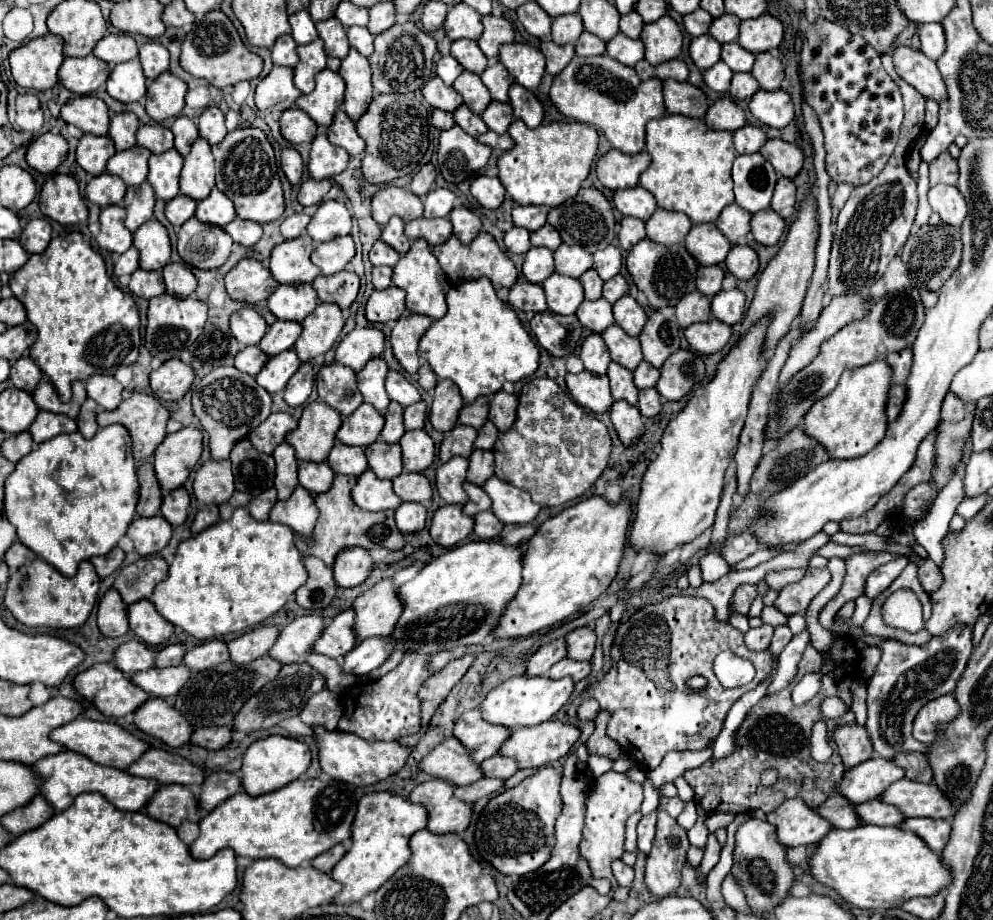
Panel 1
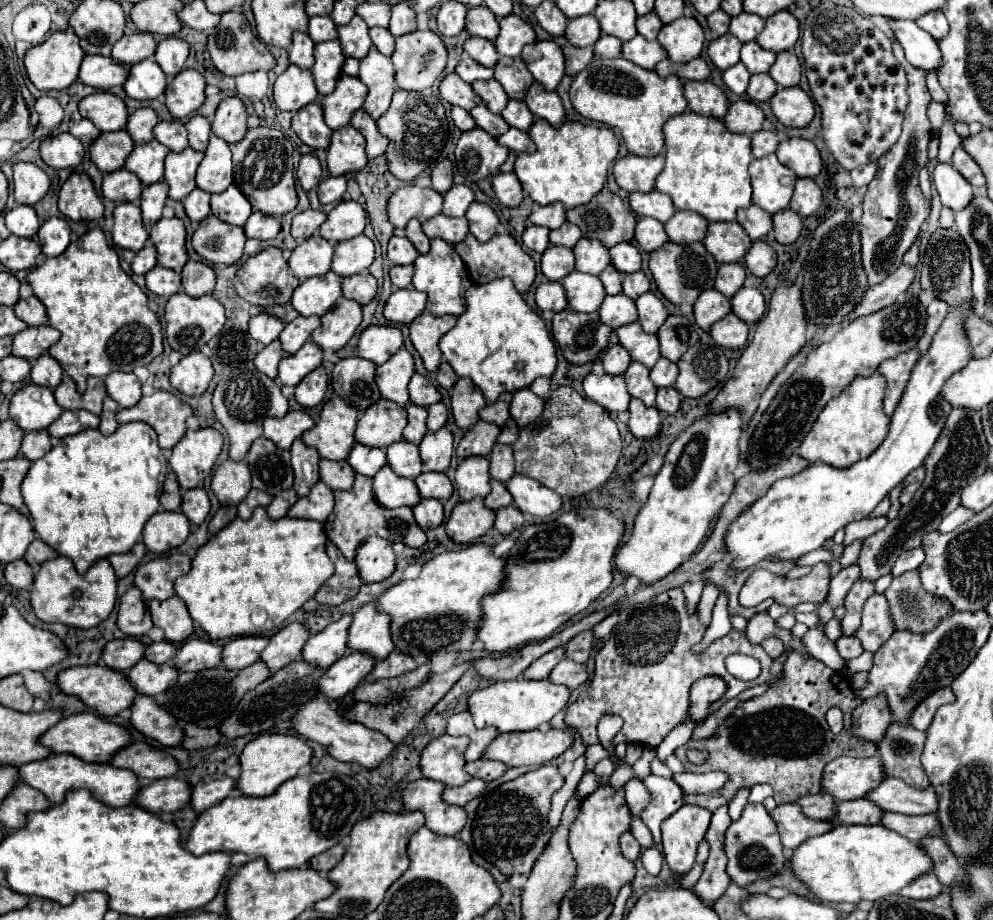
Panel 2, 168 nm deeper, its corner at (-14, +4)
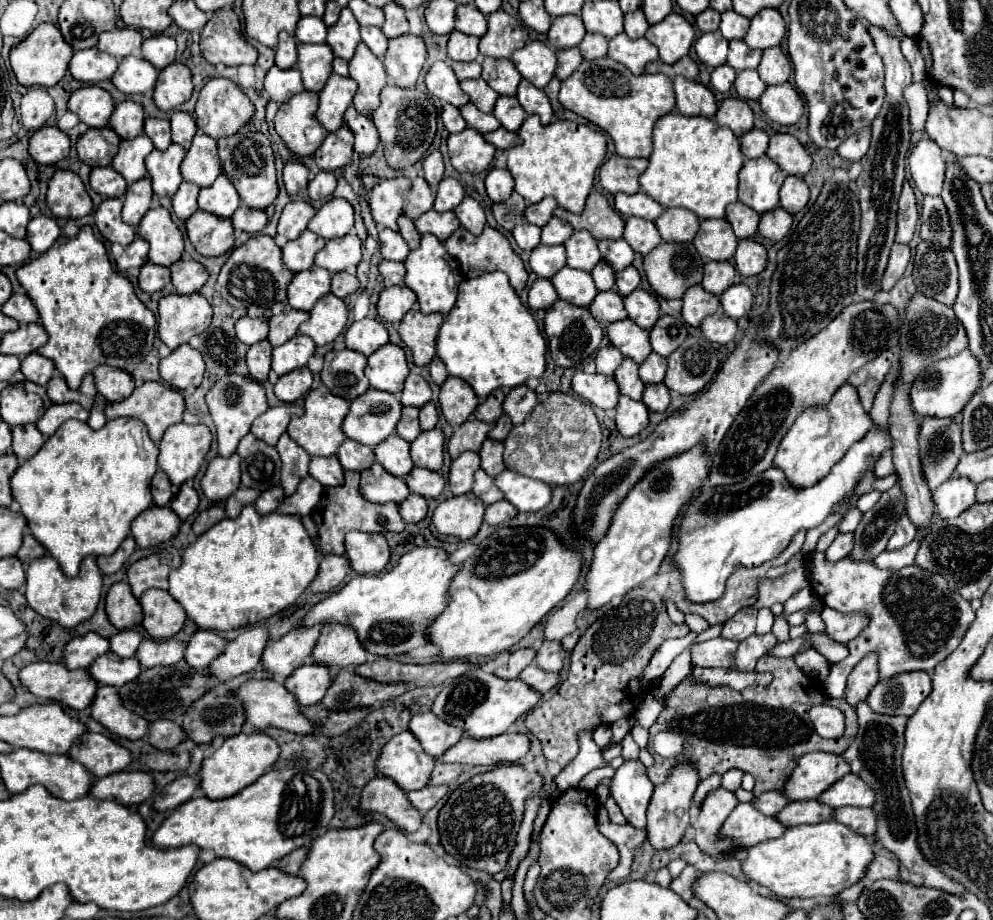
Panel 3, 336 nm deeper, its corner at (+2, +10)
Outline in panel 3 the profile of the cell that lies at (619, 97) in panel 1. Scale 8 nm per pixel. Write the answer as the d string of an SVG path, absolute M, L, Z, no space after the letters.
M604 57L582 61L580 67L562 81L560 103L576 115L602 127L614 141L622 157L648 157L652 153L652 127L658 117L674 111L672 79L664 73L634 75L622 63Z

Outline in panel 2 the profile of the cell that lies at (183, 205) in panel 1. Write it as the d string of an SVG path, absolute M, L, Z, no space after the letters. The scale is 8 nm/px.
M194 189L182 203L190 221L200 223L210 215L210 193L204 193L202 189Z

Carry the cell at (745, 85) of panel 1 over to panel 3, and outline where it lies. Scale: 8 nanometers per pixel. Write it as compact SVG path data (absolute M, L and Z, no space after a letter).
M750 69L750 71L740 71L738 73L738 77L734 81L734 87L736 87L738 95L744 97L744 99L758 99L768 85L758 77L756 71Z

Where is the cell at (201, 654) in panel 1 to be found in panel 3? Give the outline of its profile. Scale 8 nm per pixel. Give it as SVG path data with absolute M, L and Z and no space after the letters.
M146 639L142 641L140 649L136 651L136 657L144 669L158 667L158 665L176 665L178 661L184 659L186 653L186 643L176 641L176 639L164 639L164 641L154 641Z

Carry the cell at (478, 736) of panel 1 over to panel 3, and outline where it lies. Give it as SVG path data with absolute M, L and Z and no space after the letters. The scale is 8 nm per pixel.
M432 711L414 715L408 729L416 735L416 739L422 743L422 749L432 757L442 757L450 747L454 747L462 735L462 727L448 725Z

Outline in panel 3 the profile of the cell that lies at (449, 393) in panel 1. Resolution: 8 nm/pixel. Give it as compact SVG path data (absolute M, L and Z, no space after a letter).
M448 377L440 387L440 407L450 425L462 425L478 403L472 387L460 377Z

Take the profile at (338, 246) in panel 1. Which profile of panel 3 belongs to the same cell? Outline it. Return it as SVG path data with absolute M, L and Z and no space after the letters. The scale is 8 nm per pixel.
M348 233L340 239L326 241L324 249L316 253L316 265L328 269L330 273L356 267L360 263L360 239L354 233Z

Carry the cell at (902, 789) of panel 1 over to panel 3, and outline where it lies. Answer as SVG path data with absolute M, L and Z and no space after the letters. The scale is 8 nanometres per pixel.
M848 773L842 777L840 783L832 785L832 789L826 789L818 797L818 801L828 801L828 805L832 805L834 809L844 805L872 807L876 803L876 793L866 781L860 781L860 777Z

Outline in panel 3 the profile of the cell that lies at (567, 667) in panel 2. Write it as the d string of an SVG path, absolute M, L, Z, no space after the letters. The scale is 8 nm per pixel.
M528 665L520 673L520 679L528 681L528 685L540 689L540 693L546 693L560 683L560 673L550 673L550 671L544 671L544 669L536 667L536 665Z

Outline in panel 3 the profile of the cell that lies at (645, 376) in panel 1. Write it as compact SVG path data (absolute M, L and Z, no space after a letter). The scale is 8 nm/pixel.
M650 353L646 361L640 365L638 373L644 383L660 383L666 373L666 359L660 357L658 353Z

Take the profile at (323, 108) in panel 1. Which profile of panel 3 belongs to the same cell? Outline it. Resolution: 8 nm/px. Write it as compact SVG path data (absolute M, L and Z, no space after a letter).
M336 73L330 75L324 89L320 91L320 105L316 111L316 119L324 129L336 131L342 127L344 111L352 105L356 87L356 81L350 77L340 77Z

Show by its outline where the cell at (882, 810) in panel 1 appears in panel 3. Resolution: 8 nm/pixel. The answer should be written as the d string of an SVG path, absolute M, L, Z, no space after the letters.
M808 799L808 801L792 801L786 805L778 815L780 823L792 827L802 823L822 823L834 819L834 809L822 801Z

